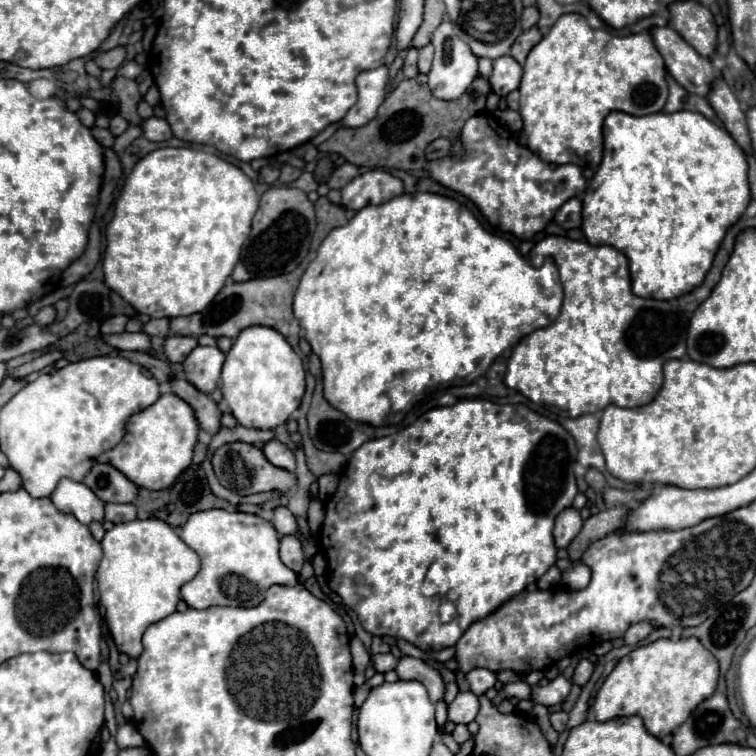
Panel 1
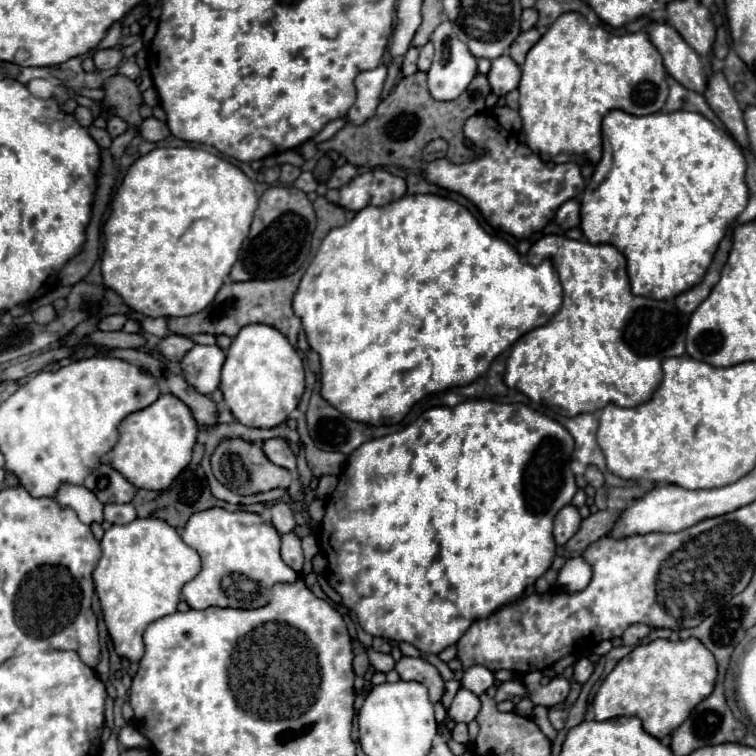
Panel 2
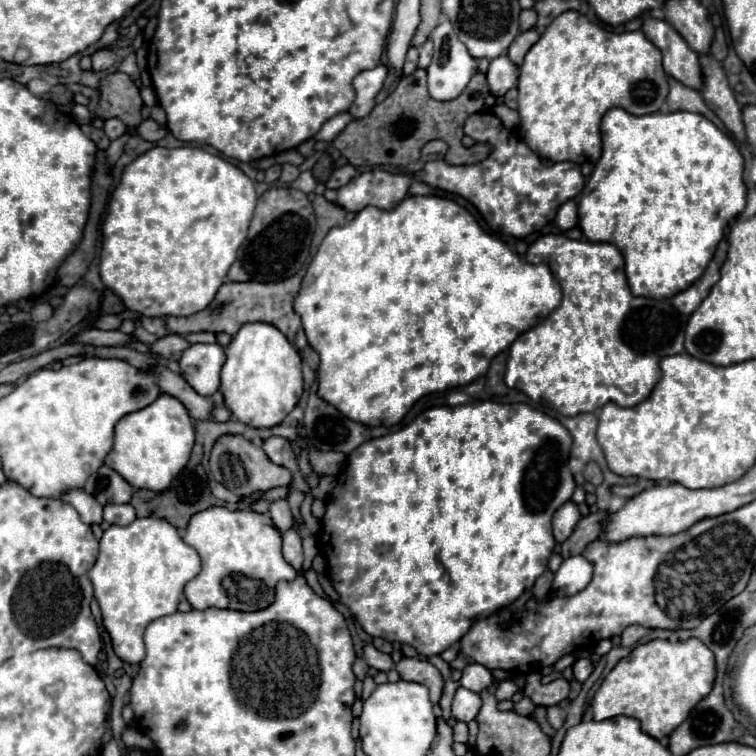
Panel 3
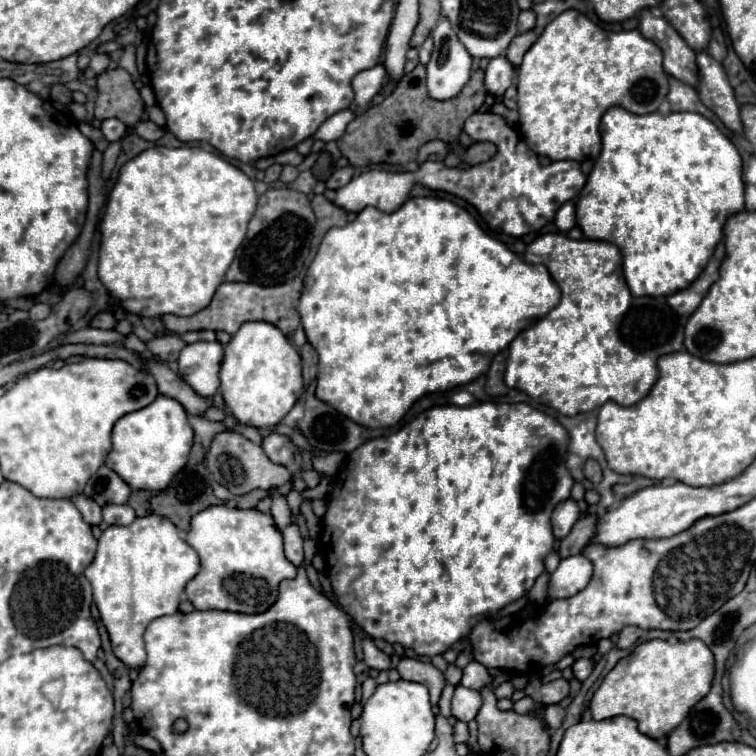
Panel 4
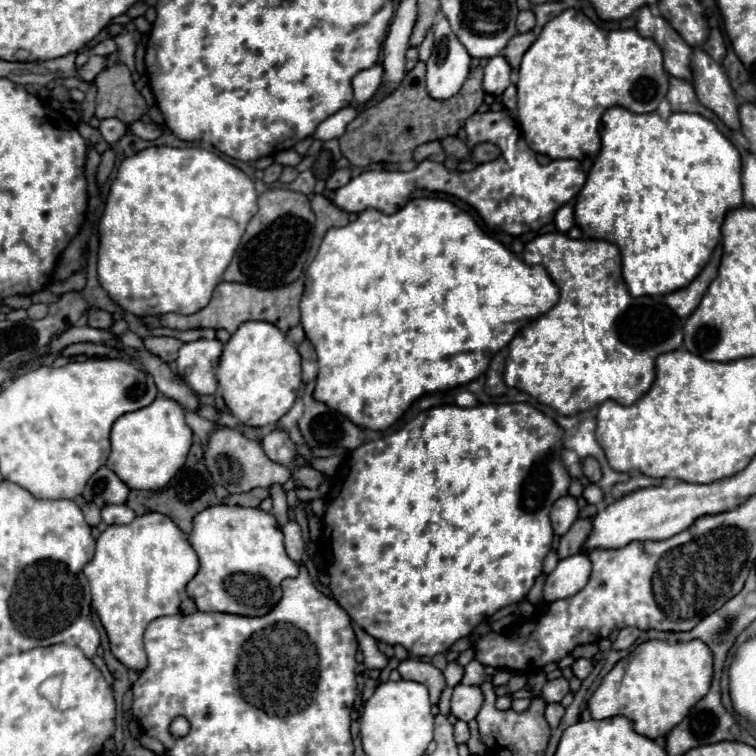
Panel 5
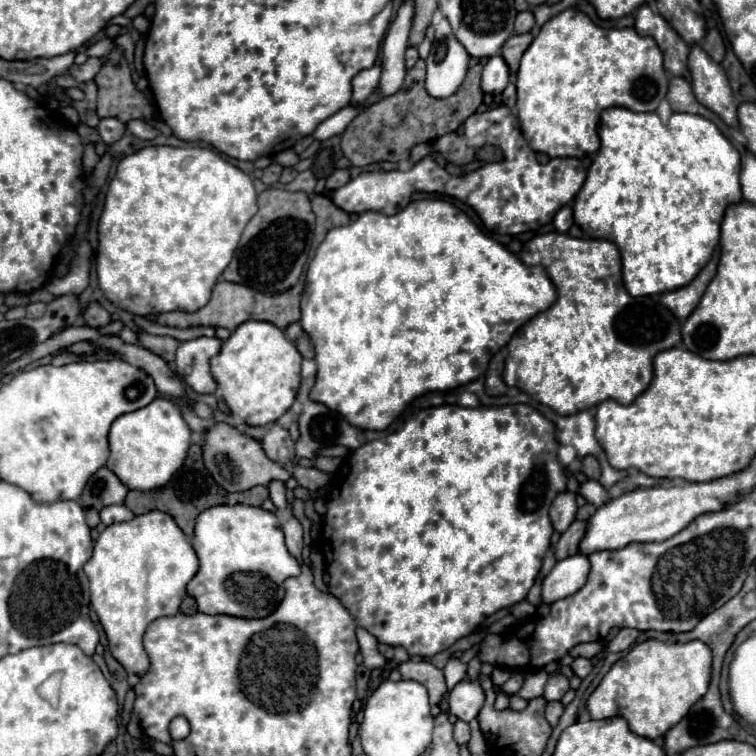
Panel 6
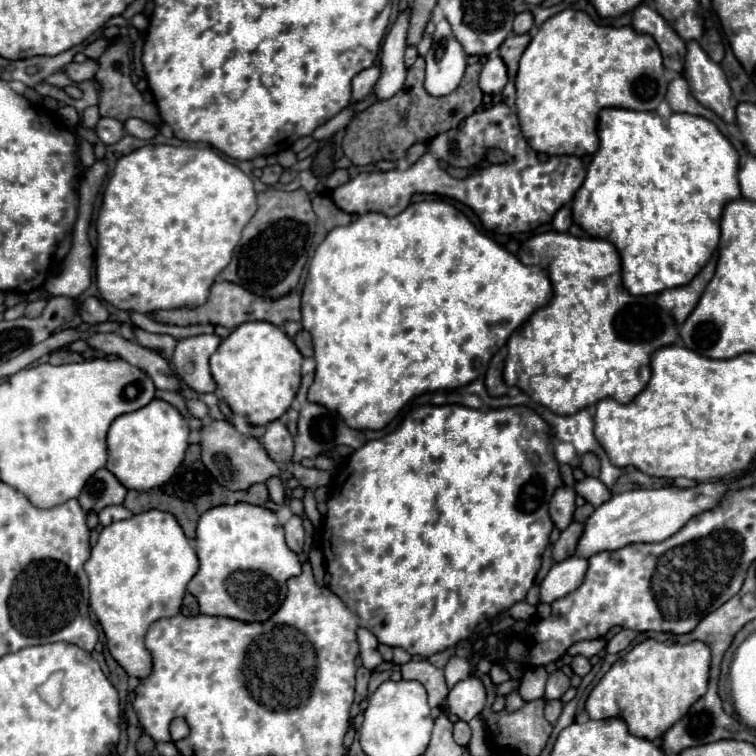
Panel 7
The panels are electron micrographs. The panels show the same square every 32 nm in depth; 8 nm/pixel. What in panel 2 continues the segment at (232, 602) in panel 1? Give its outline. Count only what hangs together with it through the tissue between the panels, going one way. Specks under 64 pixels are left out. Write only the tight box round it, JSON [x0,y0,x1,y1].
[182,508,298,610]

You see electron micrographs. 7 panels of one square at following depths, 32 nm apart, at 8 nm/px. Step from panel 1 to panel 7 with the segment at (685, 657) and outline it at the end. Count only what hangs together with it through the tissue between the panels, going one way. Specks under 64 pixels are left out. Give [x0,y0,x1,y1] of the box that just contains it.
[586,640,710,740]

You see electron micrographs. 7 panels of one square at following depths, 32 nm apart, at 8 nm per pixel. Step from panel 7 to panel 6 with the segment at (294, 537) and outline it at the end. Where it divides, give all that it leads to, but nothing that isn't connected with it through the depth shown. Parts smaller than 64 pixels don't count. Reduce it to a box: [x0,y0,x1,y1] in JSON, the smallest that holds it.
[282,516,302,558]

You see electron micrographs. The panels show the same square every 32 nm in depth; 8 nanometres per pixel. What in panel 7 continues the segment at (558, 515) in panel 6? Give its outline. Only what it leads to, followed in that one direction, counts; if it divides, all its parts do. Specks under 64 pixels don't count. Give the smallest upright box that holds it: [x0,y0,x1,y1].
[550,486,576,530]

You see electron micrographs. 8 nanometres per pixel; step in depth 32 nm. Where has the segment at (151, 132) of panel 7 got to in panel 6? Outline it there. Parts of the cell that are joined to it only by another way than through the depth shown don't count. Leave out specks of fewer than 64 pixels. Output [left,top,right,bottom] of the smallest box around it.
[126,120,158,140]

